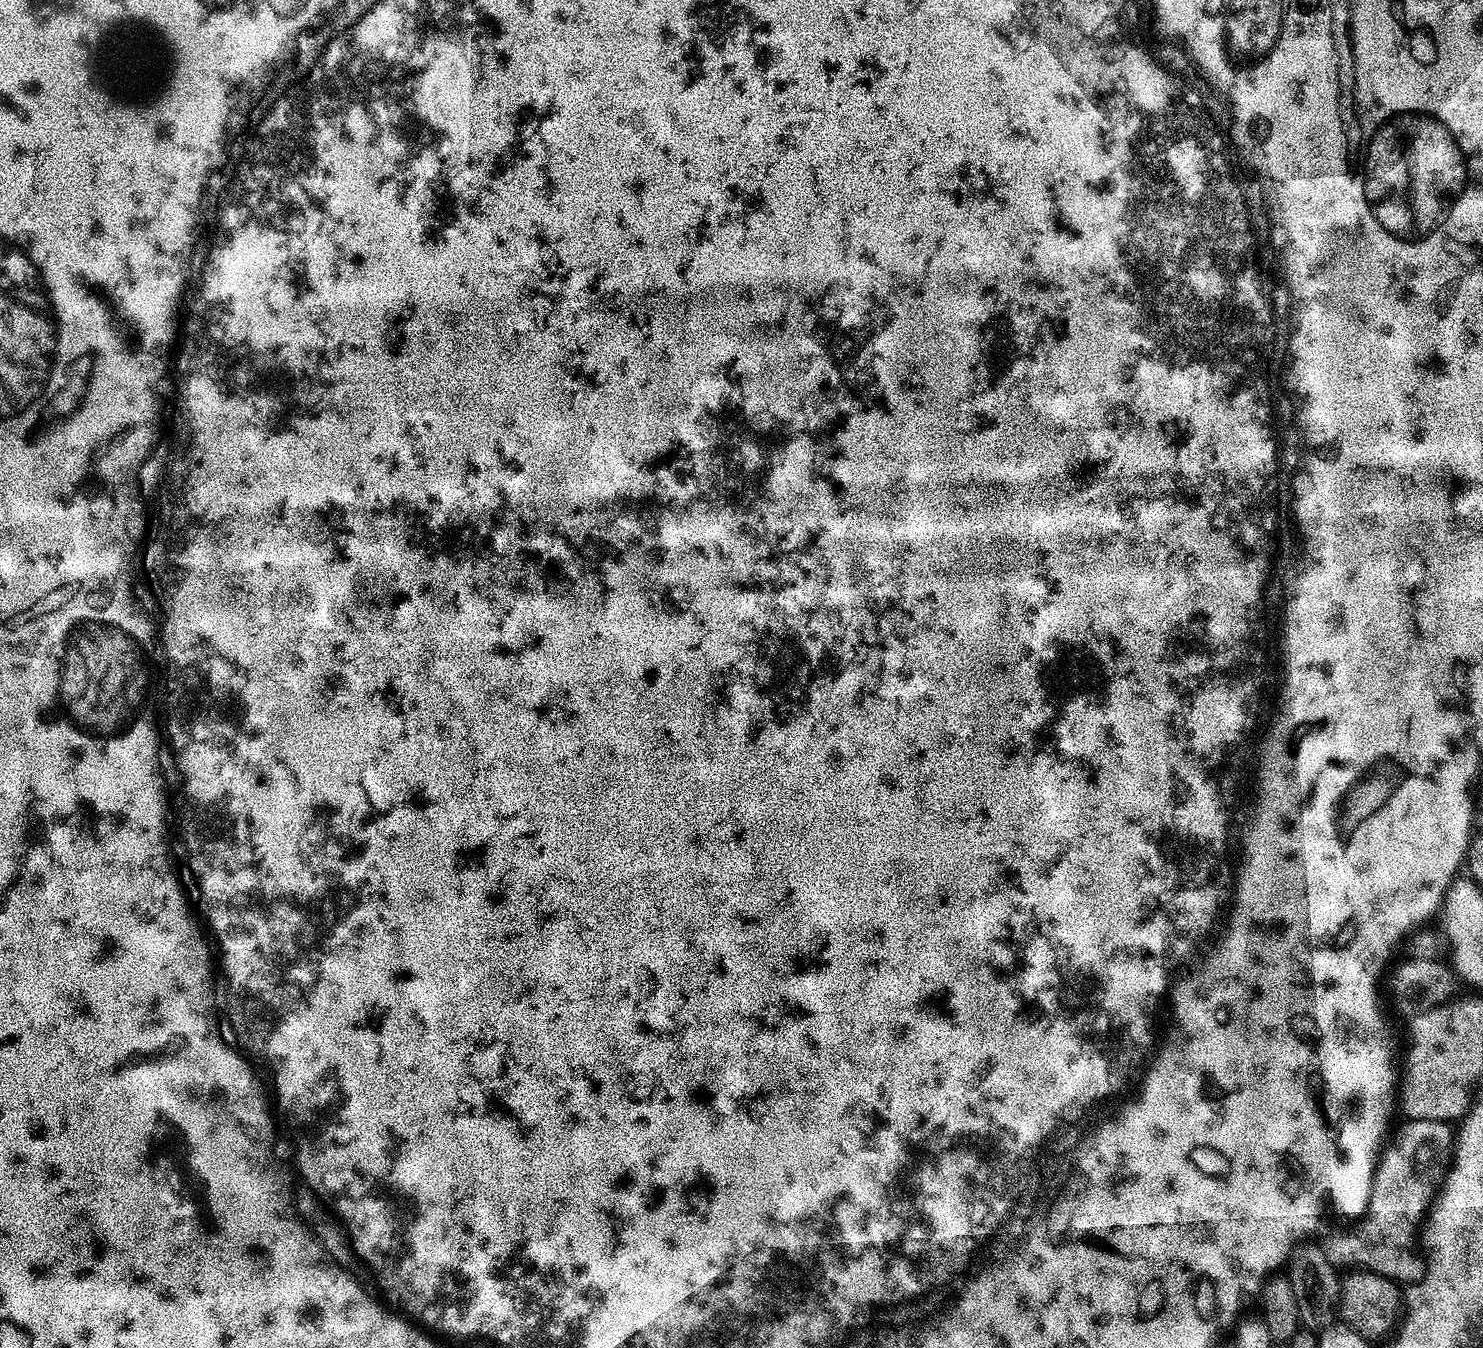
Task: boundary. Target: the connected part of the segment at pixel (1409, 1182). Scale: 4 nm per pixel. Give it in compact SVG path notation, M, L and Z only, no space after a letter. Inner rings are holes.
M1405 1119L1403 1123L1400 1129L1395 1129L1396 1137L1394 1132L1377 1159L1376 1170L1372 1174L1372 1192L1368 1196L1368 1206L1362 1216L1364 1228L1356 1228L1353 1232L1336 1232L1328 1241L1323 1241L1322 1247L1326 1258L1330 1258L1330 1262L1335 1264L1337 1269L1382 1274L1401 1286L1408 1286L1420 1279L1426 1267L1421 1249L1418 1247L1418 1233L1452 1163L1454 1128L1447 1120Z

